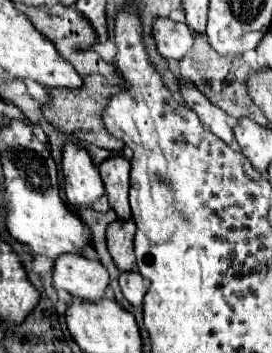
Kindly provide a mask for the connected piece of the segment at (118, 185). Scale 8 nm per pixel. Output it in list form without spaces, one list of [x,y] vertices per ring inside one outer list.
[[[121,155],[109,157],[107,161],[103,161],[99,165],[101,179],[103,179],[103,185],[107,189],[111,209],[119,215],[119,219],[129,219],[131,217],[131,207],[129,207],[129,199],[127,199],[129,169],[131,169],[131,161],[121,157]]]

